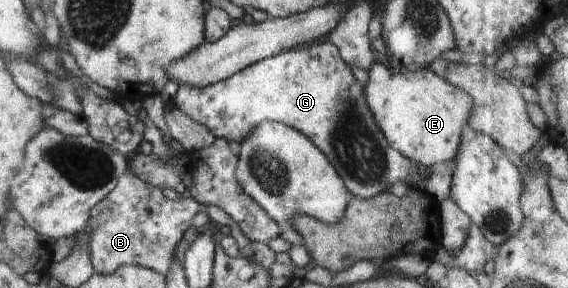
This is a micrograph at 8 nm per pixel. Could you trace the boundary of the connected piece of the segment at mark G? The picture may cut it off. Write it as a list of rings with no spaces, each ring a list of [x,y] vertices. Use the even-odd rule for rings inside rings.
[[[308,43],[296,49],[280,51],[278,55],[254,63],[220,83],[201,88],[179,85],[178,93],[173,98],[174,105],[182,113],[186,113],[190,119],[207,127],[216,138],[224,138],[228,141],[244,141],[250,135],[250,131],[262,121],[276,121],[276,123],[294,127],[302,135],[306,135],[326,155],[326,159],[330,159],[329,162],[344,181],[350,196],[372,199],[372,195],[381,194],[382,189],[388,191],[397,181],[402,181],[422,191],[426,189],[424,184],[419,183],[419,179],[422,173],[427,172],[390,147],[368,109],[363,86],[352,74],[351,68],[342,59],[338,47],[334,44]]]

